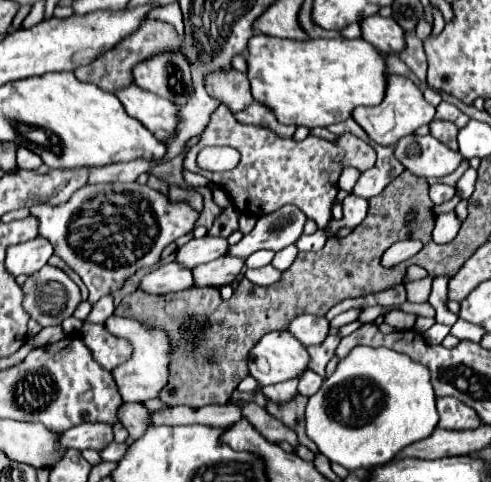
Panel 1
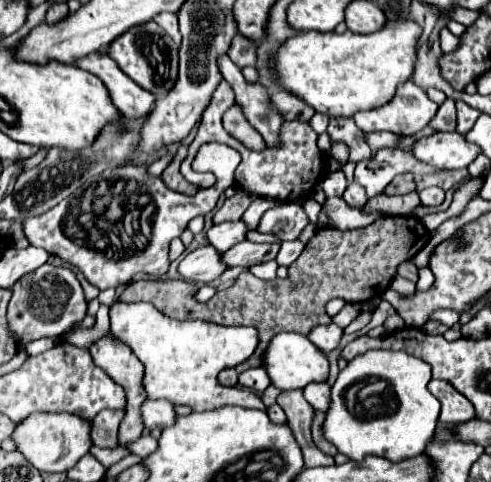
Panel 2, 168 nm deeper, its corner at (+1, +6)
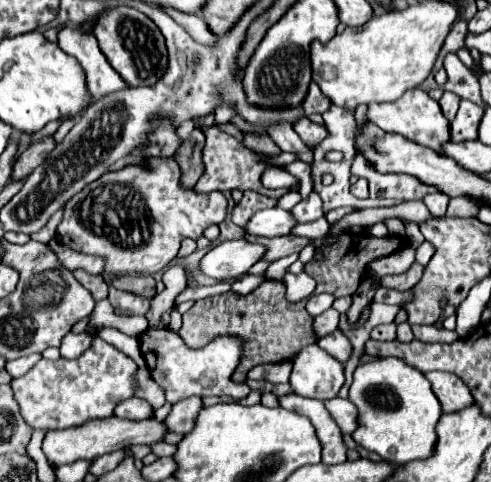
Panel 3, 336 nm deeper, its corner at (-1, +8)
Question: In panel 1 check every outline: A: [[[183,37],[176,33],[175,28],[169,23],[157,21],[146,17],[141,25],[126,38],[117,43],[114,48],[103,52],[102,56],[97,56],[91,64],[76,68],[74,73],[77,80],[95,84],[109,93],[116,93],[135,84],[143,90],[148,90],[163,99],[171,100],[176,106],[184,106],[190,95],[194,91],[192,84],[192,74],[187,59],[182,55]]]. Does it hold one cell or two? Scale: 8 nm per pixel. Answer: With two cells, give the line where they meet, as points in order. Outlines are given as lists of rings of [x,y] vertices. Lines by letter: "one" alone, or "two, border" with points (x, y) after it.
A: two, border (181, 55), (177, 52), (160, 52), (141, 60), (131, 70), (134, 83)

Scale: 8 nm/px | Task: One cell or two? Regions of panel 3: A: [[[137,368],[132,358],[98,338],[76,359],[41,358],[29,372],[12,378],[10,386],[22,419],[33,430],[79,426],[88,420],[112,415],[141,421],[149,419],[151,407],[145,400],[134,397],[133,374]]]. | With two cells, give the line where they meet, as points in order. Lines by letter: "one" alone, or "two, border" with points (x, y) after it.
A: two, border (133, 397), (127, 397), (121, 401), (112, 411), (113, 414)

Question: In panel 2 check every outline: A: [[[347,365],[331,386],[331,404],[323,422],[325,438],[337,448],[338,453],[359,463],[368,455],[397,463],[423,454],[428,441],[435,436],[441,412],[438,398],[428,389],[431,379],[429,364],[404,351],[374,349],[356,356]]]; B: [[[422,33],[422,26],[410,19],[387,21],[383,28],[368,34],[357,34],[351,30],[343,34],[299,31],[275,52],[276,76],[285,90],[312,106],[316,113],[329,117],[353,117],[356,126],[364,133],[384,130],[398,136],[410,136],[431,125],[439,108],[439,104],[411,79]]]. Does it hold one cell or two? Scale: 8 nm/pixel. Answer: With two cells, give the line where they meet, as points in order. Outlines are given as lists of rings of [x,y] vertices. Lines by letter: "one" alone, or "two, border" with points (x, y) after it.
A: one
B: two, border (411, 79), (401, 83), (389, 101), (377, 107), (358, 110), (353, 116)

